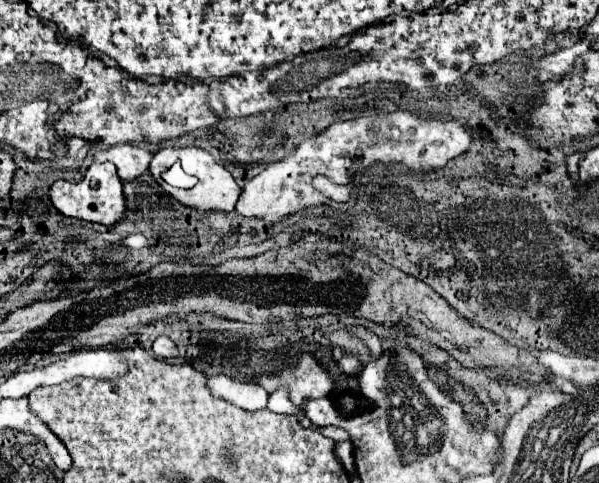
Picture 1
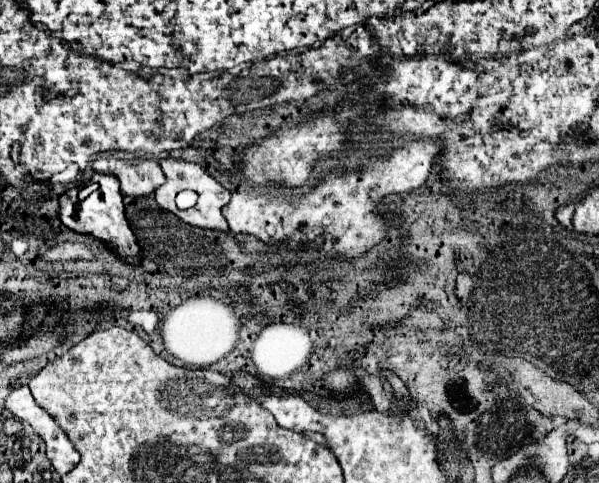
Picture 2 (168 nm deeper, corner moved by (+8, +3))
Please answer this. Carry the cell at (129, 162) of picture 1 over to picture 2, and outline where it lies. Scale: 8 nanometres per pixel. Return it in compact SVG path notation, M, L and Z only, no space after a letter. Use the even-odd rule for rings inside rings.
M96 159L92 161L92 169L98 173L118 177L122 195L128 197L150 197L166 181L160 165L152 159L138 161Z

